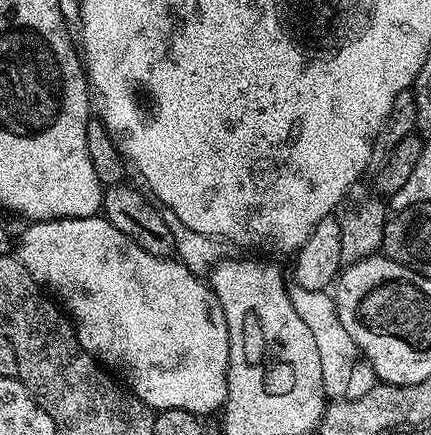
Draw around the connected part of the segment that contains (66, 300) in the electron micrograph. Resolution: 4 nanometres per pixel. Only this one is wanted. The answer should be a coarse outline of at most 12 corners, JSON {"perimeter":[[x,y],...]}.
{"perimeter":[[102,215],[17,258],[153,410],[227,401],[221,302]]}

